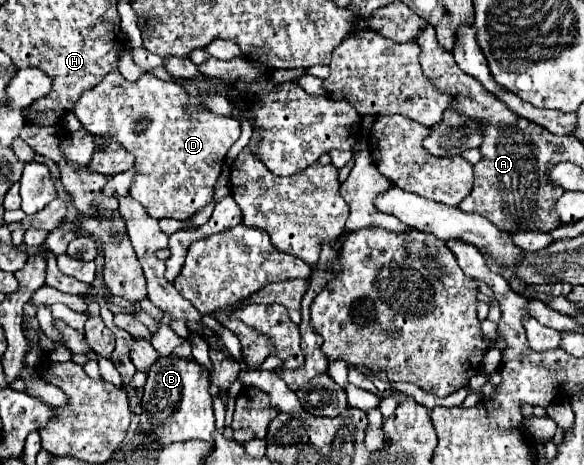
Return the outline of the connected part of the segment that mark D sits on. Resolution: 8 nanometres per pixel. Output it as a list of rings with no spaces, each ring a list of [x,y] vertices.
[[[113,71],[97,87],[83,93],[73,109],[73,113],[79,117],[79,121],[91,135],[113,137],[129,153],[135,155],[137,159],[135,167],[139,171],[135,175],[129,193],[155,219],[169,217],[183,221],[189,219],[201,207],[205,207],[213,199],[213,185],[223,169],[225,153],[241,135],[241,125],[237,119],[215,115],[211,111],[201,111],[189,117],[185,113],[185,107],[187,107],[187,93],[183,85],[173,81],[163,81],[153,75],[143,75],[137,83],[129,83],[123,79],[119,71]]]

